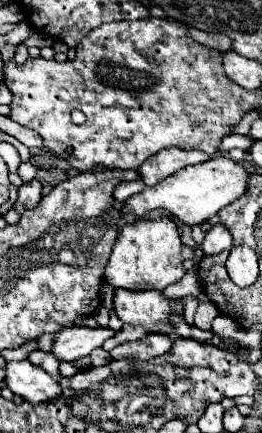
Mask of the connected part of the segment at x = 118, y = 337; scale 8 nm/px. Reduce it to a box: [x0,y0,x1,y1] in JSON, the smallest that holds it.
[104,324,147,352]

